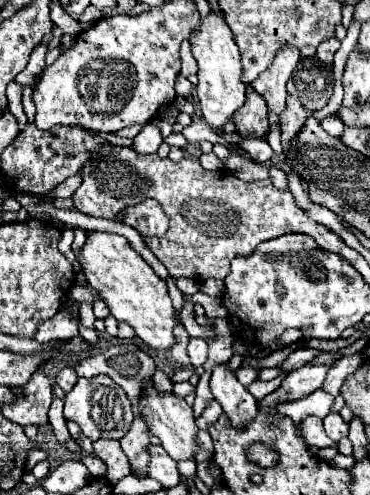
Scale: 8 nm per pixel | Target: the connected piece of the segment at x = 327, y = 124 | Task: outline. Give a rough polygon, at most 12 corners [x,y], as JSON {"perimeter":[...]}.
{"perimeter":[[336,115],[322,121],[322,129],[340,137],[344,123]]}

